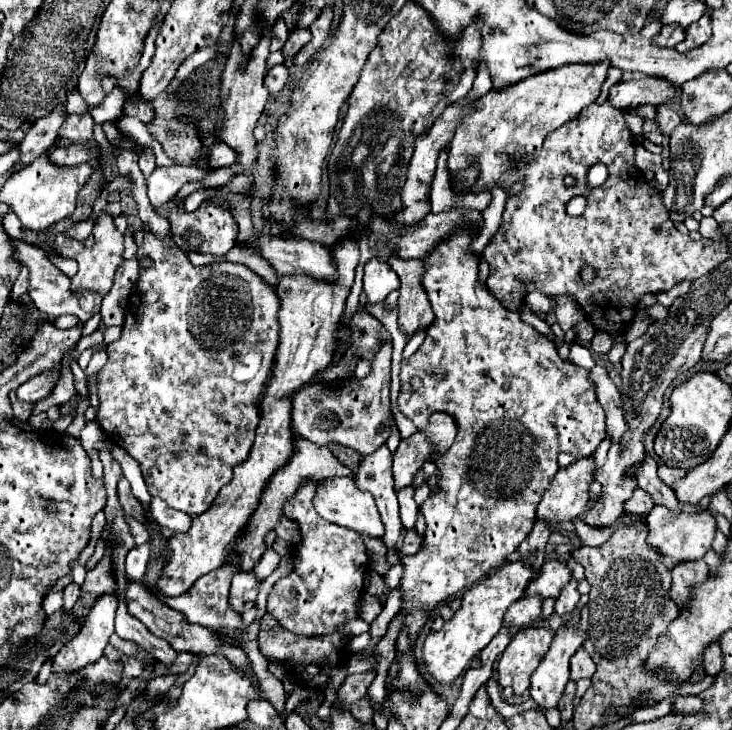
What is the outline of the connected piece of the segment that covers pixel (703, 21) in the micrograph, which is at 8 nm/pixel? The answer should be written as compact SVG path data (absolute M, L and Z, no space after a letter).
M708 8L706 14L698 22L694 22L694 24L690 24L686 28L684 42L680 42L676 46L678 52L688 52L688 50L692 50L696 46L702 46L712 36L712 30L710 30L710 14L712 14L712 8Z

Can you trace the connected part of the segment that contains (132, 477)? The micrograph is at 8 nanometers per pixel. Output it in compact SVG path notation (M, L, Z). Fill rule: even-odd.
M110 442L110 452L112 452L112 458L122 466L124 478L130 482L134 496L146 506L146 512L148 512L150 494L148 494L146 484L144 484L144 478L142 478L142 474L140 474L138 462L134 462L134 458L130 458L130 454L126 454L126 450L122 450L120 446L114 446L114 442Z

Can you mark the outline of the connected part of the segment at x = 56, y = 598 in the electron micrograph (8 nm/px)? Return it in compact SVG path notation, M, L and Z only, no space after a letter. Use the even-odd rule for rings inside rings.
M63 591L48 594L43 601L43 609L47 616L52 615L63 606Z

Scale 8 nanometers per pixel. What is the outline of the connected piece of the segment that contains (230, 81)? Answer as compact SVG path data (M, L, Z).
M266 24L260 32L260 40L254 46L254 50L246 56L242 52L242 46L238 42L232 44L224 74L222 74L222 108L226 110L226 122L224 128L220 132L220 140L226 142L228 146L232 146L238 152L238 164L242 164L242 172L250 174L252 172L252 164L258 156L258 144L254 140L254 126L258 122L258 118L264 112L266 100L268 100L268 90L264 84L264 76L266 76L266 58L268 58L268 46L270 46L270 34L272 34L272 24Z

